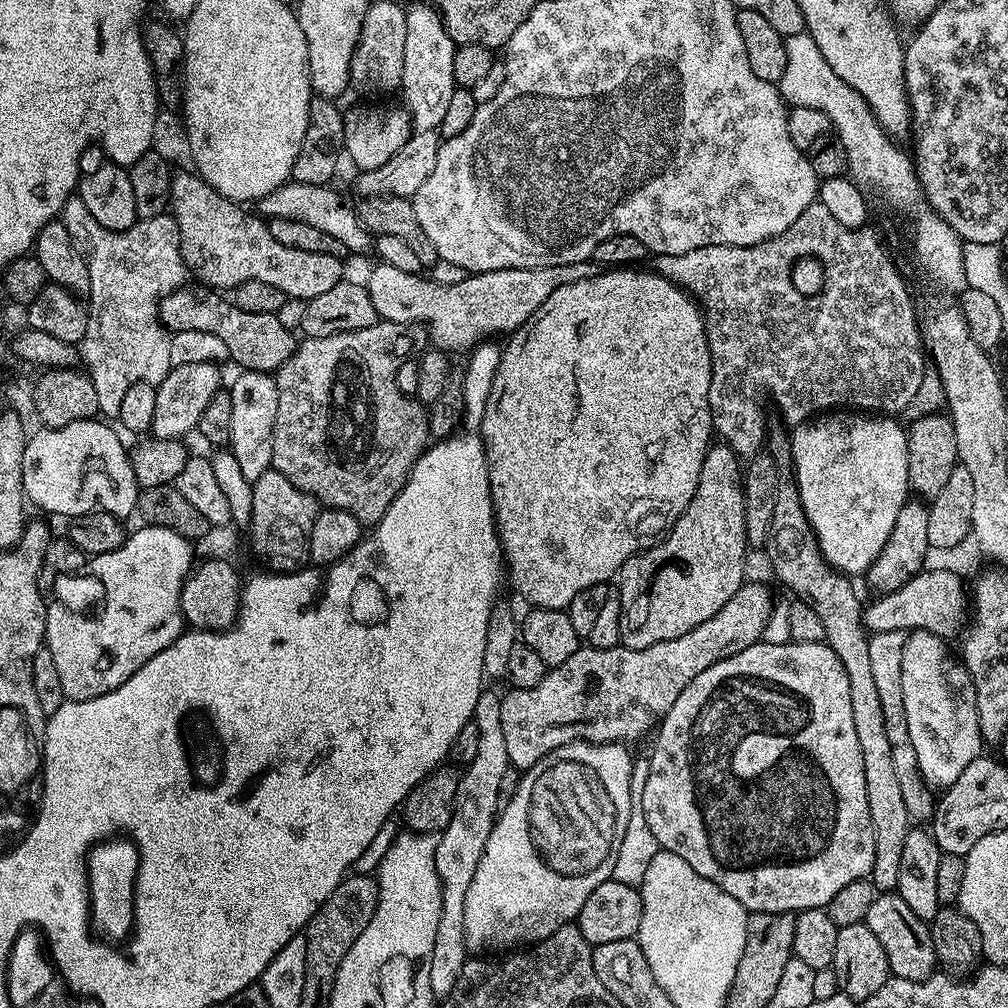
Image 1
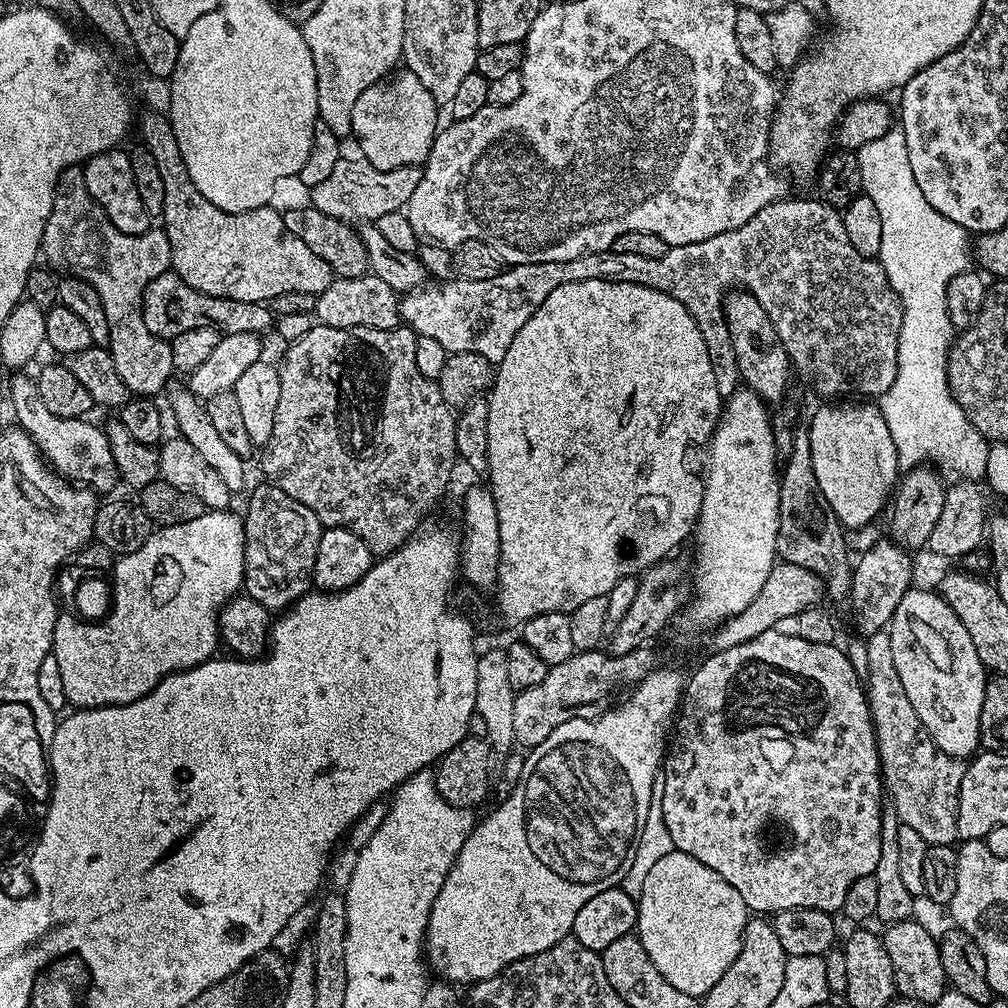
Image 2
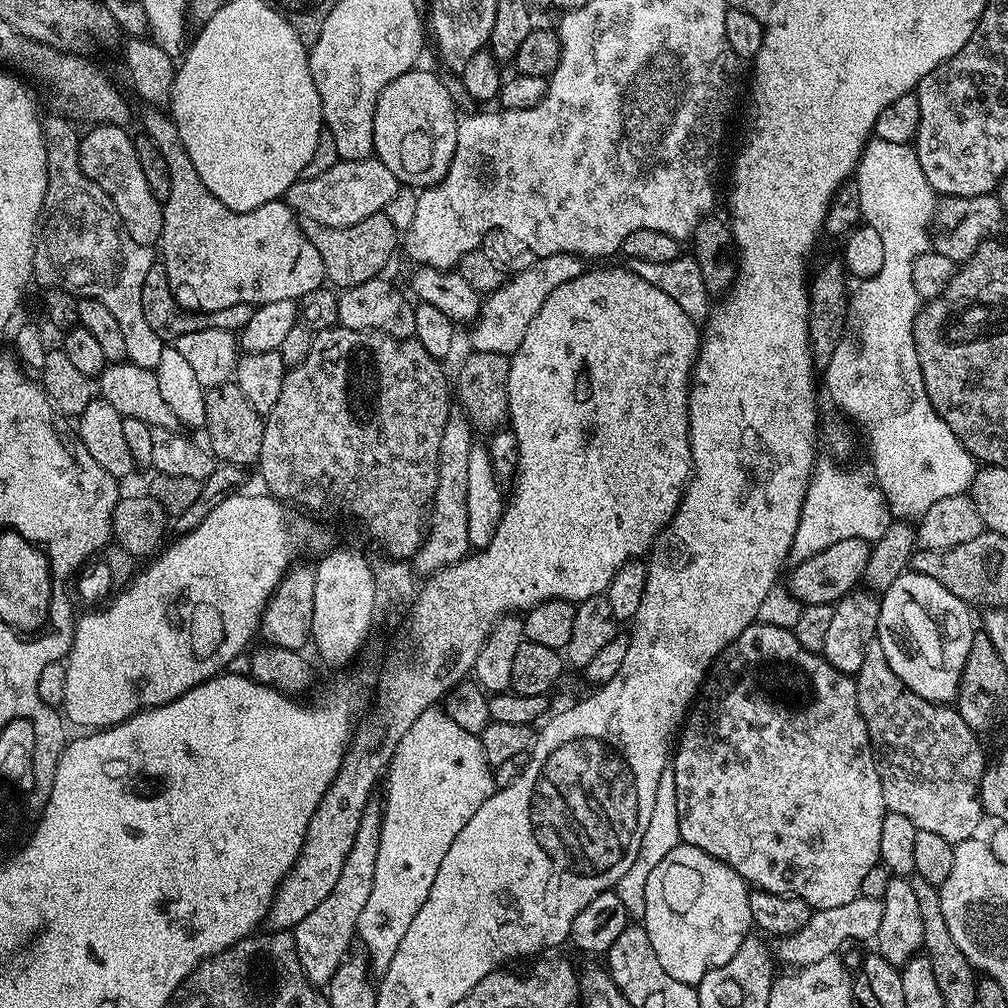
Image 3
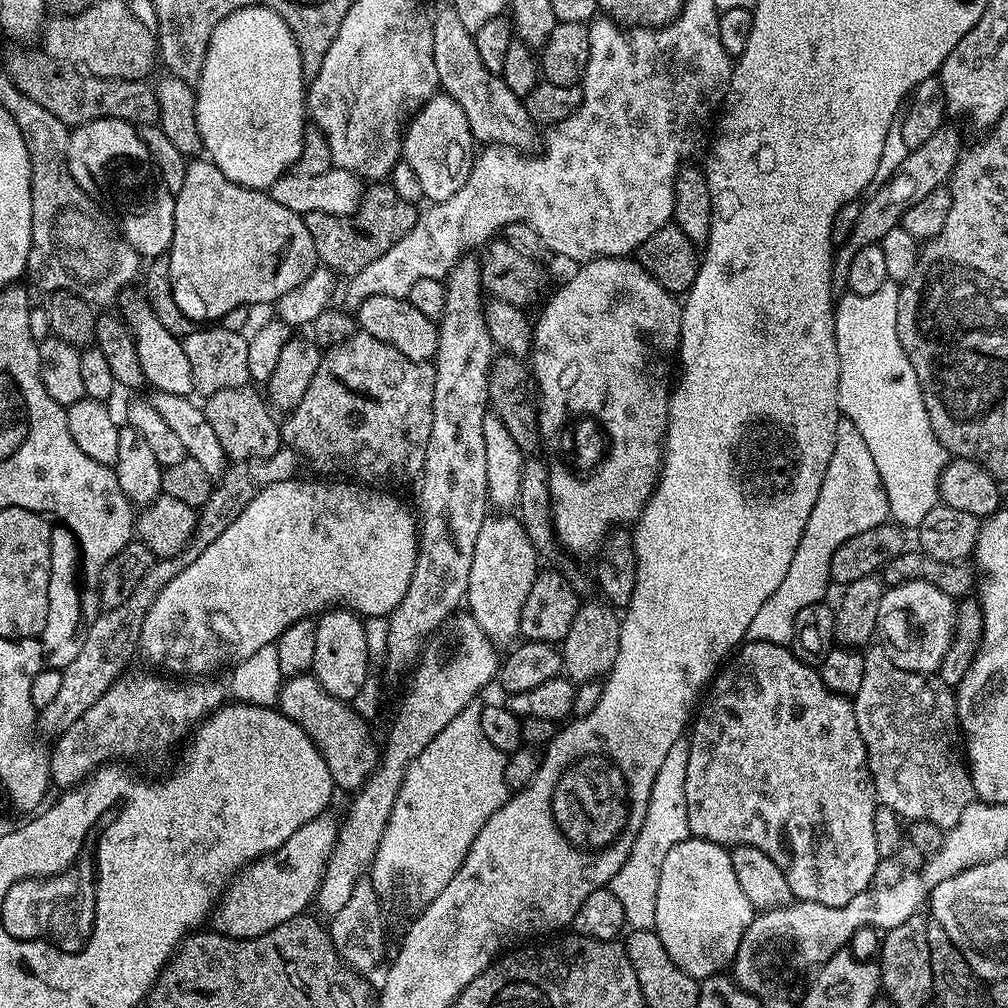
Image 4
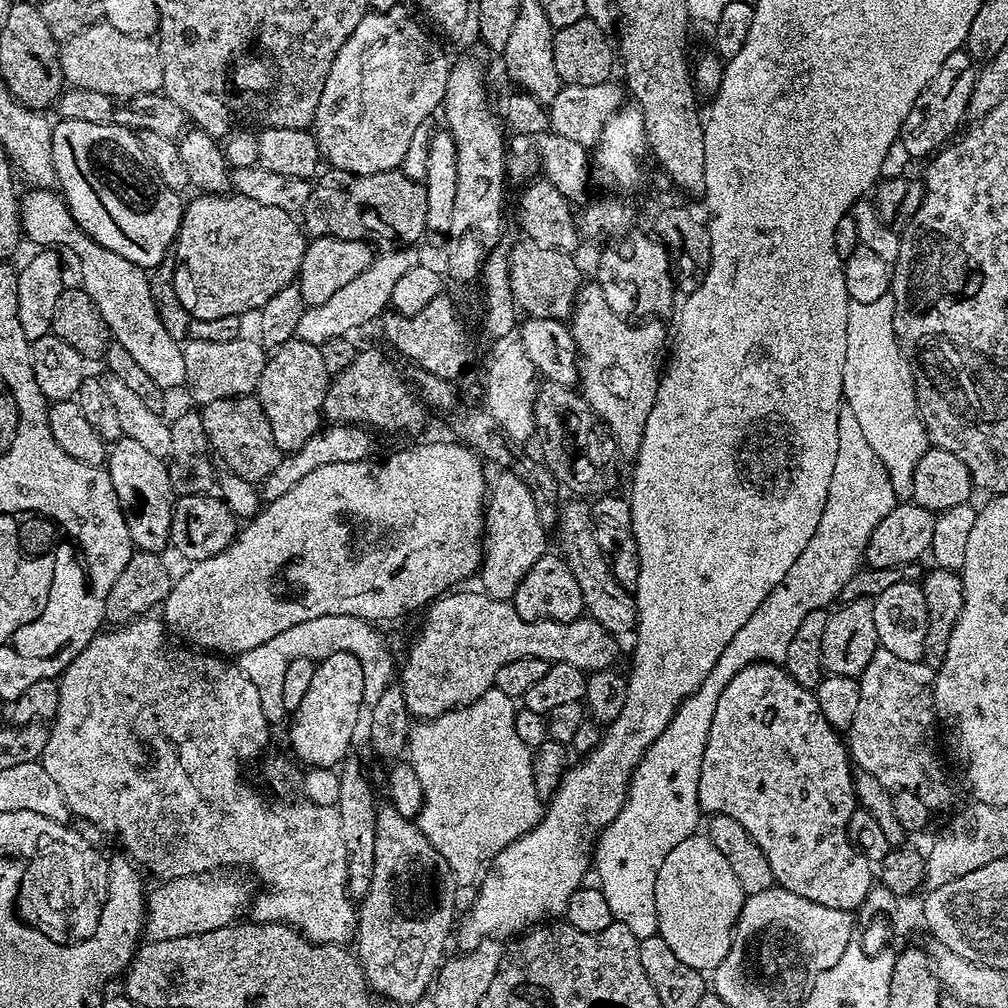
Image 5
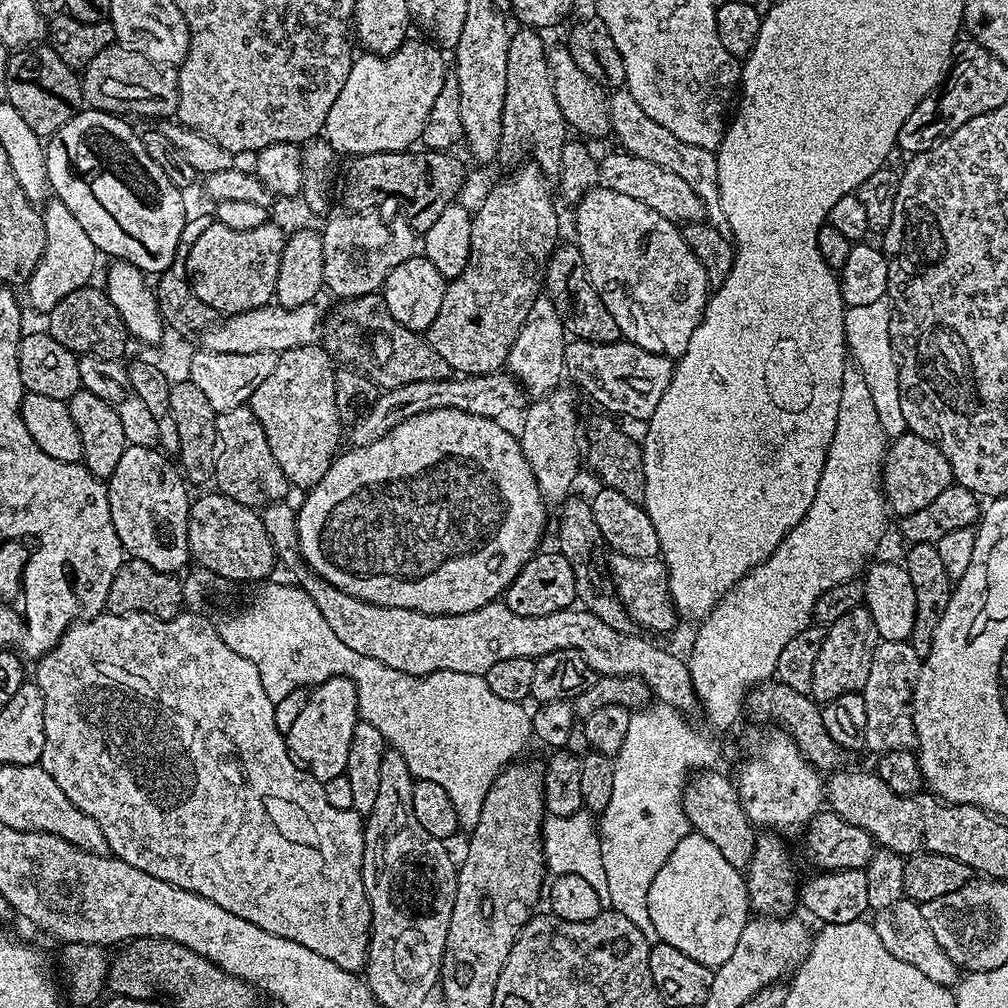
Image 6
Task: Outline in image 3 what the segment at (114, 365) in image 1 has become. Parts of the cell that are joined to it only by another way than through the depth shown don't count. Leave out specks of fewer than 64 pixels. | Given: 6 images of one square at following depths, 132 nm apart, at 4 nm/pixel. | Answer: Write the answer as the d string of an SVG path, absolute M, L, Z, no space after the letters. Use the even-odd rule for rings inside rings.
M59 115L43 121L44 139L46 140L46 166L48 181L44 195L44 210L38 225L38 239L32 270L35 283L44 284L45 289L64 288L77 298L94 298L107 306L110 314L122 326L122 334L126 337L127 363L137 364L143 368L156 369L158 358L162 358L162 350L166 341L154 330L150 330L150 322L146 322L146 314L142 314L142 282L146 282L146 274L154 263L154 252L147 244L134 242L134 238L124 228L122 218L114 206L114 202L89 176L80 169L80 138L76 132L77 125L73 121Z

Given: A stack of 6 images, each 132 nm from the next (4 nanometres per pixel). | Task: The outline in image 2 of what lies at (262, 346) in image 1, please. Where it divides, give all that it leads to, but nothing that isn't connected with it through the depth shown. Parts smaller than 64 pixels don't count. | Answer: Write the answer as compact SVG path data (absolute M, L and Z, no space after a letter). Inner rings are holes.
M171 270L158 274L158 278L146 286L142 298L142 318L150 334L169 342L178 334L186 334L186 330L214 328L221 334L264 334L274 324L274 313L267 303L238 302L234 298L202 294L194 290L194 286L186 286L186 282L182 282L182 278Z

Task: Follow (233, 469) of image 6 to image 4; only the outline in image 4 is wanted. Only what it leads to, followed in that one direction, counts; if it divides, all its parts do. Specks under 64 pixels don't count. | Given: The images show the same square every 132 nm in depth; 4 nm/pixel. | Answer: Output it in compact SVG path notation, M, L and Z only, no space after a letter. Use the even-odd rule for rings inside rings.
M252 386L218 390L203 401L206 418L214 434L218 434L218 442L222 442L222 450L229 461L270 458L270 454L282 447L281 425L275 420L277 417L267 399L255 390Z

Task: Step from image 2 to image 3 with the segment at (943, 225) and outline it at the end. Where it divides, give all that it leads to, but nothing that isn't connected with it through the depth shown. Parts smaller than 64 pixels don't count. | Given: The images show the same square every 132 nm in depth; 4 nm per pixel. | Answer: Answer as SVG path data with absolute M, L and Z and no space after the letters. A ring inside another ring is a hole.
M869 142L860 156L859 164L856 166L854 182L858 186L858 198L862 198L863 223L874 226L874 230L878 230L878 234L882 238L882 270L878 270L878 274L871 276L868 280L859 281L858 287L860 289L857 292L855 289L850 296L850 316L854 322L856 319L856 332L860 335L860 348L850 338L844 338L837 349L834 350L828 368L822 372L822 384L823 387L824 384L828 387L828 392L832 395L833 402L846 415L853 416L864 427L864 436L868 439L868 452L872 455L870 471L877 486L883 490L884 496L888 499L888 508L892 511L893 517L900 522L912 522L924 516L926 510L930 510L930 506L934 506L934 502L942 502L942 498L950 498L951 496L967 493L971 489L972 479L975 478L978 471L978 462L968 453L966 446L962 446L962 442L958 442L958 438L952 433L950 426L946 426L946 422L942 422L942 418L936 413L930 398L926 394L926 382L922 378L922 370L918 362L918 350L916 349L914 334L912 333L916 316L920 313L922 307L920 295L914 290L912 271L917 258L923 252L929 251L930 229L933 227L933 220L936 218L938 193L930 186L930 182L926 182L926 174L922 174L922 166L918 166L915 147L912 144L899 144L898 142Z

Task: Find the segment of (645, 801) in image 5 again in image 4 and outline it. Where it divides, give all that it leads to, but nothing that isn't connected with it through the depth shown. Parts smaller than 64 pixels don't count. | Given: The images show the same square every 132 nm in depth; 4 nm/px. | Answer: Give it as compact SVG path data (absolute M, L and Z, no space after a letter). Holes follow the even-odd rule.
M681 738L674 746L670 746L670 754L666 754L666 762L662 762L662 770L658 770L658 778L654 778L642 830L638 830L638 838L634 838L634 846L626 862L622 862L622 870L614 874L610 885L614 898L618 898L619 904L622 905L624 923L632 930L655 929L654 906L662 862L666 862L666 854L670 854L670 850L674 850L678 842L689 839L690 836L686 818L686 790L684 789L687 757L687 739Z

